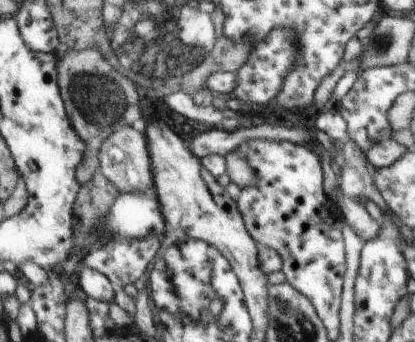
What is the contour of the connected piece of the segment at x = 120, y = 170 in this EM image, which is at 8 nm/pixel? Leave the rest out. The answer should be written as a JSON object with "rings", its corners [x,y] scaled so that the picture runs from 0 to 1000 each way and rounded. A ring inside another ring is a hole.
{"rings":[[[316,368],[289,371],[255,409],[243,415],[234,444],[236,497],[263,523],[289,564],[352,558],[369,547],[364,518],[364,474],[349,398],[337,377]]]}

